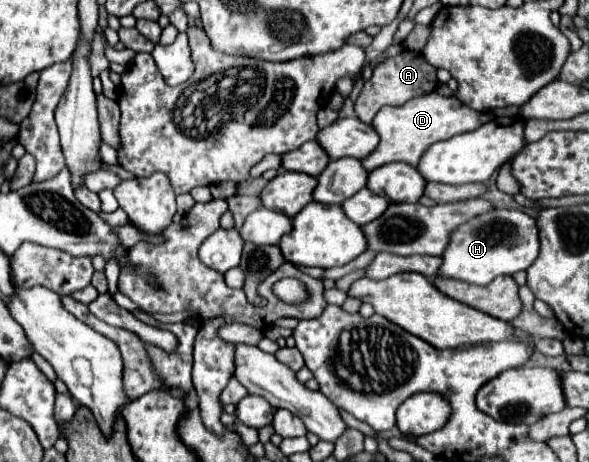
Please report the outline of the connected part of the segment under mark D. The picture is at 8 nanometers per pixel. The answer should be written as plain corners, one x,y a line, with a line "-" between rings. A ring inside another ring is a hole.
434,91
428,95
422,95
422,97
416,97
402,107
384,107
376,113
376,117
372,121
374,129
380,135
380,143
374,149
374,153
370,153
362,161
362,165
368,171
374,171
376,167
392,163
392,161
404,161
404,163
410,163
416,167
420,157
432,143
458,135
462,131
474,131
492,119
494,119
492,113
478,113
478,111
470,109
468,105
462,105
462,101
458,101
454,95
444,97

